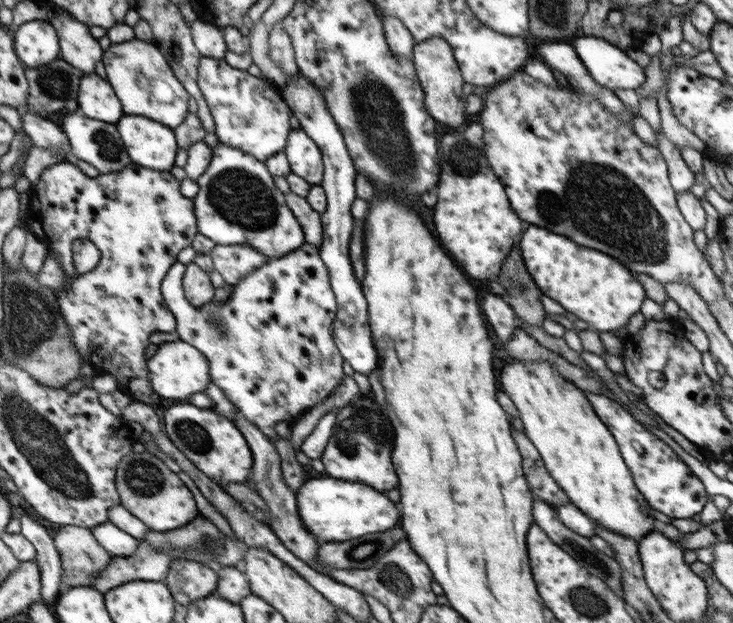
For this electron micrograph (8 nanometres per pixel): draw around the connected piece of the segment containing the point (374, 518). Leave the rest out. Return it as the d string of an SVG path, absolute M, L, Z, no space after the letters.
M330 476L308 480L296 495L300 519L317 539L338 543L366 533L382 532L395 526L398 512L394 504L374 488L362 483L334 480Z

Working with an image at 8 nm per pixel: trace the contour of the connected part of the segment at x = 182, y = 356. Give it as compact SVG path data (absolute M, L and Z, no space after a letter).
M181 339L153 348L148 357L148 368L153 392L170 400L186 402L193 394L206 390L211 381L208 359L197 348Z

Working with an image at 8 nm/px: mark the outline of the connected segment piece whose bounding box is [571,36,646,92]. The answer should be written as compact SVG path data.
M595 37L576 38L572 48L596 84L612 91L640 88L646 81L644 68L620 48Z

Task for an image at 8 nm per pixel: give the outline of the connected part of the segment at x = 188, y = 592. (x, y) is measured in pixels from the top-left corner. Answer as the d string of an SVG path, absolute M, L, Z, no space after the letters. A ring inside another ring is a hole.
M174 559L169 563L164 582L170 589L173 599L188 607L195 600L215 594L218 579L214 566Z

